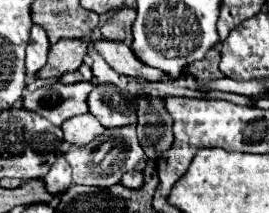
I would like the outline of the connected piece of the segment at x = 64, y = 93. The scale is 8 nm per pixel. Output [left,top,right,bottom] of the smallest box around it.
[24,81,94,125]

